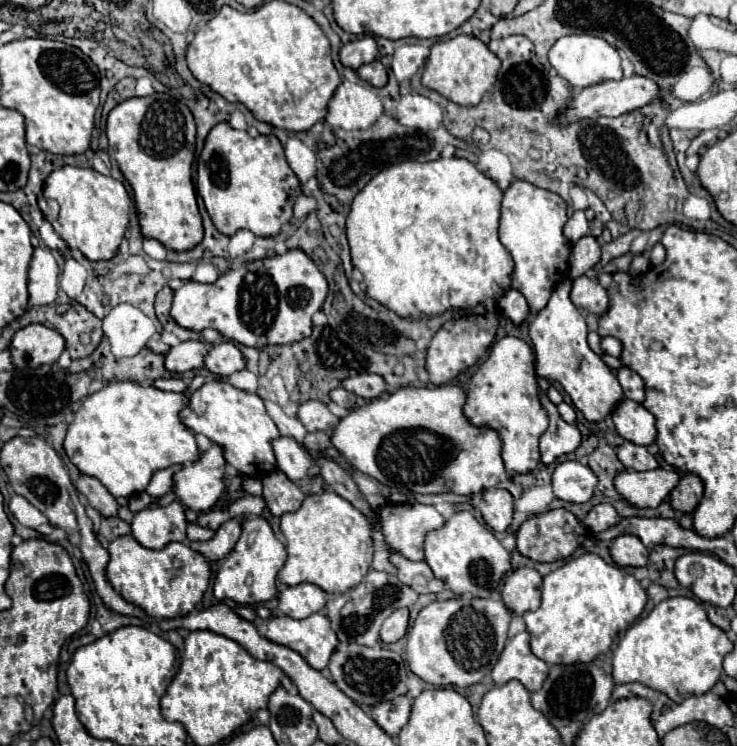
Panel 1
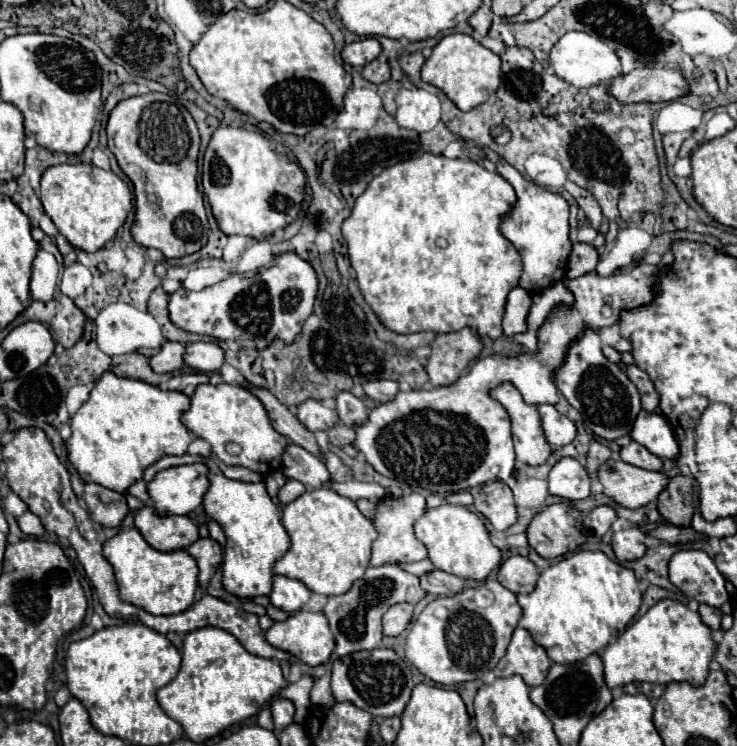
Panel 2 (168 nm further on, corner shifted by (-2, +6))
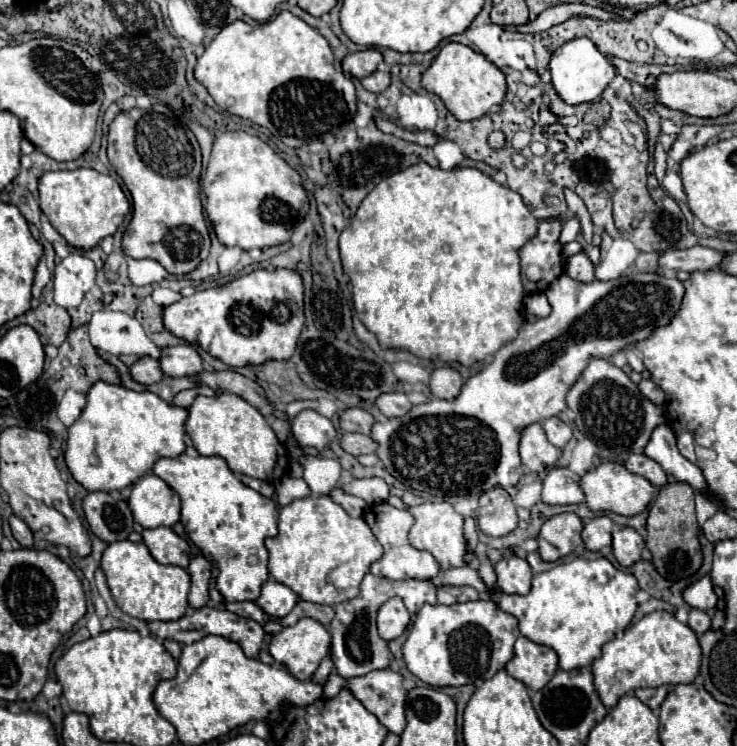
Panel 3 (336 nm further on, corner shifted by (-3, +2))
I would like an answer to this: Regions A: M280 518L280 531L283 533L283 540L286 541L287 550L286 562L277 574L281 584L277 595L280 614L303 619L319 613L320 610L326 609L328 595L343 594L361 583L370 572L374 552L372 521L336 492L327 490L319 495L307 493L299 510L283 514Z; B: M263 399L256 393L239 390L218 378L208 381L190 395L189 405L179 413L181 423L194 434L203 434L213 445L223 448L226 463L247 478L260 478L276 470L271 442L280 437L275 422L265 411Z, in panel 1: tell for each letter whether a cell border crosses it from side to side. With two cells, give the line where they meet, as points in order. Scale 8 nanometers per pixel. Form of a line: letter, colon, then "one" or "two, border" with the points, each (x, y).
A: two, border (281, 586), (295, 585), (301, 582), (314, 583), (327, 595)
B: one

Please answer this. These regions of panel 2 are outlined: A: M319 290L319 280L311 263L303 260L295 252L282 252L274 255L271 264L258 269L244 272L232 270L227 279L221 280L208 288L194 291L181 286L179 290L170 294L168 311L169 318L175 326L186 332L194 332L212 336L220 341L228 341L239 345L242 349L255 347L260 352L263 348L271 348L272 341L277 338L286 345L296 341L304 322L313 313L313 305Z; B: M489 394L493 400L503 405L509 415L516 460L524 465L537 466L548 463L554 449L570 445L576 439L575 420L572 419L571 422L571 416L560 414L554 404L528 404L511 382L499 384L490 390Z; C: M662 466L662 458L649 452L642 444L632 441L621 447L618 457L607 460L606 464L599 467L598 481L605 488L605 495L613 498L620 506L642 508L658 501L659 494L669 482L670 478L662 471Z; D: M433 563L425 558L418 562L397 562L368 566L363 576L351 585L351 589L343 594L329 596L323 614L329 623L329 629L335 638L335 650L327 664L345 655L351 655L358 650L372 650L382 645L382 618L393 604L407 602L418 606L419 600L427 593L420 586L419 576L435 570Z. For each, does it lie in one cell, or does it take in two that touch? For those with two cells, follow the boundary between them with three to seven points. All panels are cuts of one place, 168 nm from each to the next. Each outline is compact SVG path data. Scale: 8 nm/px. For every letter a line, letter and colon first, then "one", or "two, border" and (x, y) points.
A: one
B: two, border (538, 405), (537, 410), (543, 435), (553, 449)
C: two, border (616, 457), (639, 467), (661, 471)
D: two, border (395, 565), (407, 571), (418, 577)

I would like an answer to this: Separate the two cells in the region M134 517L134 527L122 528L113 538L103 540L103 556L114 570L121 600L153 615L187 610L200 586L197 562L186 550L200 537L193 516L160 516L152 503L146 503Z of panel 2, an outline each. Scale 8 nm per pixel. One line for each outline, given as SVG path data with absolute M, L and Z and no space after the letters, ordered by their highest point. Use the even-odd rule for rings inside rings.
M152 503L139 508L134 517L134 527L151 547L161 552L185 550L200 537L193 516L160 516Z
M135 527L122 528L113 538L105 538L103 543L103 556L111 563L111 567L114 570L121 600L134 604L134 606L139 606L139 608L143 608L143 610L153 615L172 615L183 612L193 605L195 590L200 586L198 580L199 568L195 558L186 549L173 550L171 552L155 550L145 541Z

